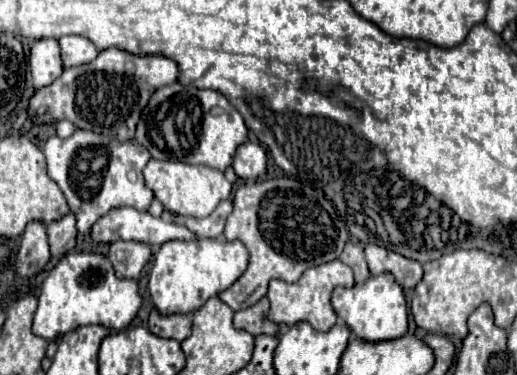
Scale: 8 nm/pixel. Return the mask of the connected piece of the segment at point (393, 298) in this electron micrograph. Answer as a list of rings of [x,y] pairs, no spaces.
[[[390,272],[370,276],[364,284],[354,284],[352,288],[338,286],[332,292],[332,306],[348,328],[362,340],[392,340],[400,338],[408,330],[406,298]]]

